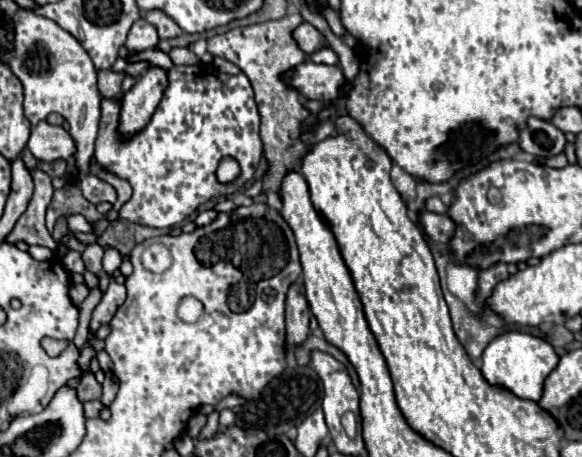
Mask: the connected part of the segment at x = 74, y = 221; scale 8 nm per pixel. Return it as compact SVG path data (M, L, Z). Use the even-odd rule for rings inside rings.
M70 216L70 218L68 218L68 228L70 228L72 232L94 232L92 224L88 224L88 222L84 220L84 216Z

